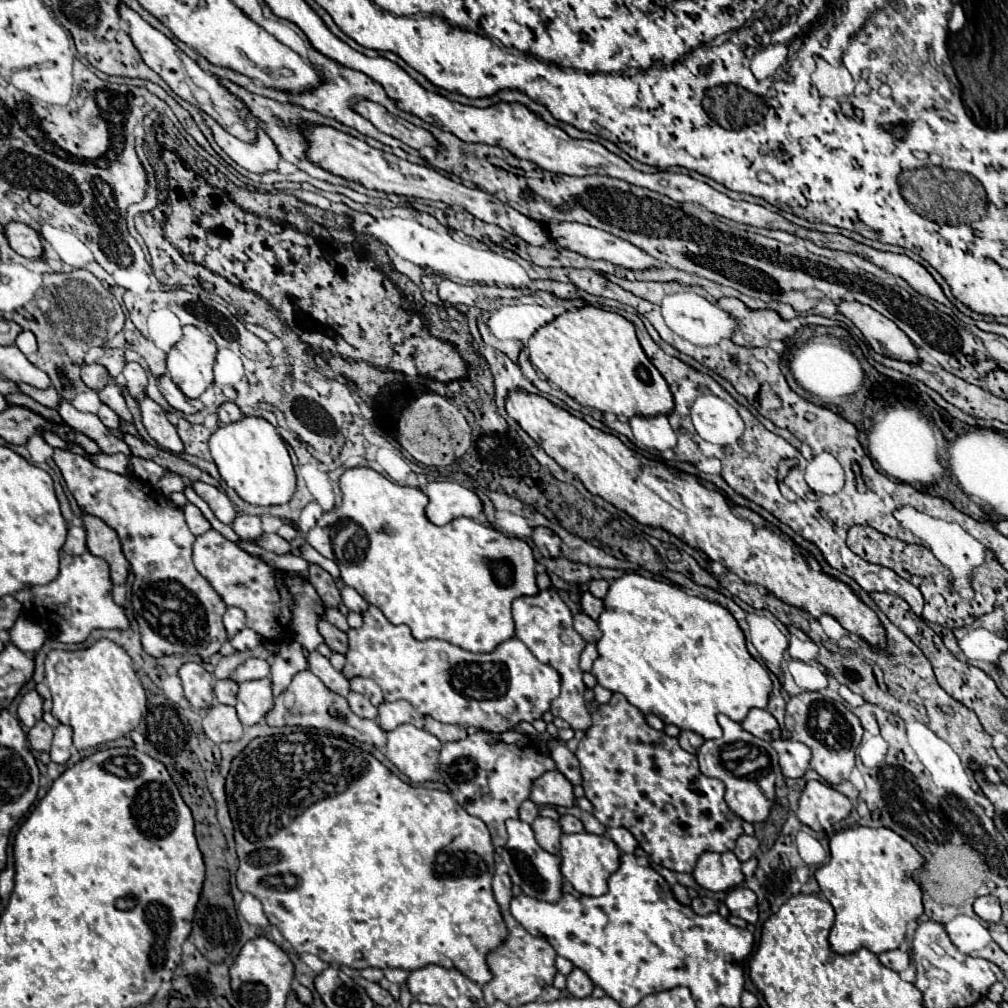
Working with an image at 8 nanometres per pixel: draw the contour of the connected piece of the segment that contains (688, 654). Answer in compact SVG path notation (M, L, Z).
M626 573L616 579L604 597L604 605L606 607L598 617L602 637L596 647L600 657L594 661L592 675L602 687L612 693L622 693L642 713L658 715L664 723L692 729L704 740L712 740L722 736L718 713L740 723L746 719L750 709L766 709L768 695L772 691L770 673L748 653L742 629L722 605L688 595L680 587L652 577L642 577L638 573Z

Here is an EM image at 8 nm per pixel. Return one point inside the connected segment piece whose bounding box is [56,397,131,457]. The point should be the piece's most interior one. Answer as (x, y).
(88, 423)

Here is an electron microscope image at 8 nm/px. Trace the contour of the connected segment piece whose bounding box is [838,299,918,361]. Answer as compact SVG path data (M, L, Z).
M844 299L838 303L838 311L848 317L860 331L862 335L870 341L876 353L894 357L900 361L916 361L916 347L914 343L884 315L874 311L872 307L854 301L854 299Z

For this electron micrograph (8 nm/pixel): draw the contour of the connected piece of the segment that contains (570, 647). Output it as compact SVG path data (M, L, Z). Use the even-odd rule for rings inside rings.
M556 589L540 591L532 597L520 597L514 601L514 623L516 623L516 637L538 657L538 661L554 667L560 673L562 691L560 697L554 699L550 711L554 717L562 717L570 723L574 731L590 729L590 713L584 703L584 681L582 669L578 667L580 653L586 647L586 641L574 631L572 627L572 613L566 603L560 599Z

